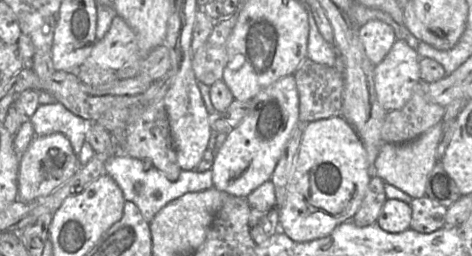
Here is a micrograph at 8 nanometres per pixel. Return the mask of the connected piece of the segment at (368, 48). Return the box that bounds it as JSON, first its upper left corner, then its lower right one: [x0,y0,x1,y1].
[359,20,397,65]

